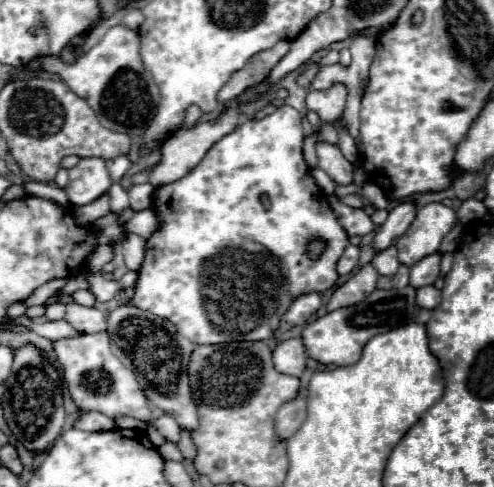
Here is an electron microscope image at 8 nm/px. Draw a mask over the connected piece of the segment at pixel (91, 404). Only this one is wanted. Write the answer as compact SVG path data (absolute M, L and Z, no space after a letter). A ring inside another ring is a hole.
M107 332L81 334L75 338L55 340L53 350L63 368L65 386L81 412L95 410L113 420L121 416L131 416L141 422L151 422L151 410L147 398L139 388L135 374L127 366L123 366L123 362L117 356L113 356Z

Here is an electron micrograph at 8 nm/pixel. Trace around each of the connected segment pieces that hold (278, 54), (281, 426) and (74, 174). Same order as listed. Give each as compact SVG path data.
M277 42L273 48L255 54L241 70L237 70L229 82L219 90L219 102L225 104L243 94L245 88L263 82L269 70L275 66L275 58L283 58L289 52L289 42Z
M297 396L289 402L285 402L275 418L275 430L277 430L277 438L287 440L291 438L297 428L301 426L301 422L305 422L305 414L307 414L307 400L303 396Z
M79 158L79 164L69 170L69 184L65 186L71 204L89 204L111 186L107 162L103 158Z

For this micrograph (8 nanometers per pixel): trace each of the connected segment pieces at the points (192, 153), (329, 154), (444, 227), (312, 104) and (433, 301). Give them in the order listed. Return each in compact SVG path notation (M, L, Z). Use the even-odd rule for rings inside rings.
M233 104L233 106L227 106L227 108L223 110L223 114L221 114L219 118L215 118L215 120L199 122L199 124L195 124L193 128L181 128L181 130L177 130L177 132L173 132L173 134L167 136L165 142L161 144L161 154L163 154L163 156L161 156L161 162L153 168L153 172L151 172L151 176L149 176L149 182L151 182L155 188L159 188L159 186L163 186L163 184L169 184L169 182L175 182L175 180L183 178L185 174L189 174L189 172L201 162L201 158L205 156L205 152L207 152L217 140L221 140L225 134L233 132L233 130L237 128L237 124L239 124L239 110L237 110L237 104Z
M317 144L317 158L319 158L319 168L325 170L335 184L351 184L353 176L353 164L349 164L339 146L333 144Z
M439 202L423 206L409 230L395 244L399 250L399 262L413 266L421 258L437 252L443 236L449 234L455 220L457 214Z
M335 84L327 90L309 90L307 94L307 110L317 112L321 124L337 122L345 108L347 90L343 84Z
M435 286L417 288L417 304L419 304L421 308L433 310L439 302L441 302L441 290L439 290L439 288L435 288Z

